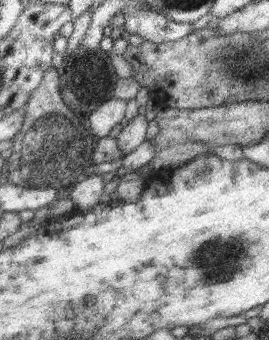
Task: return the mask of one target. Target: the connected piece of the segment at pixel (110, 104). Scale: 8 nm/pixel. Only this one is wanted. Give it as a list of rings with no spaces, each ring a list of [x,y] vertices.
[[[113,98],[92,110],[89,116],[90,131],[99,139],[111,135],[117,125],[125,123],[125,109],[127,101]]]

